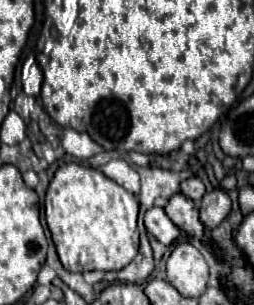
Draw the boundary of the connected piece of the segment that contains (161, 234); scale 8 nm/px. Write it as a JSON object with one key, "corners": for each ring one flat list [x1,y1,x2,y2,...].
{"corners":[[157,206,147,210,147,214,145,214,145,228,147,228,147,232,153,238,157,238,165,246,171,246,177,240,177,236,179,236,177,226,169,220,165,210,157,208]]}

